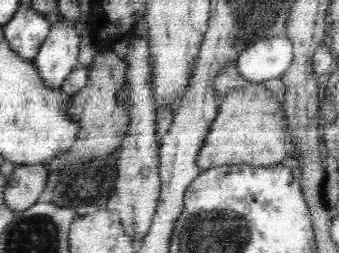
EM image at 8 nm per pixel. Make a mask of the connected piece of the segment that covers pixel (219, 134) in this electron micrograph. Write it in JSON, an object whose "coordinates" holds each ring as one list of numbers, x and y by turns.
{"coordinates":[[249,82,221,98,219,110,208,130,204,144,197,153,201,169,222,164,250,164,260,167,278,165,287,156,285,112,263,83]]}

